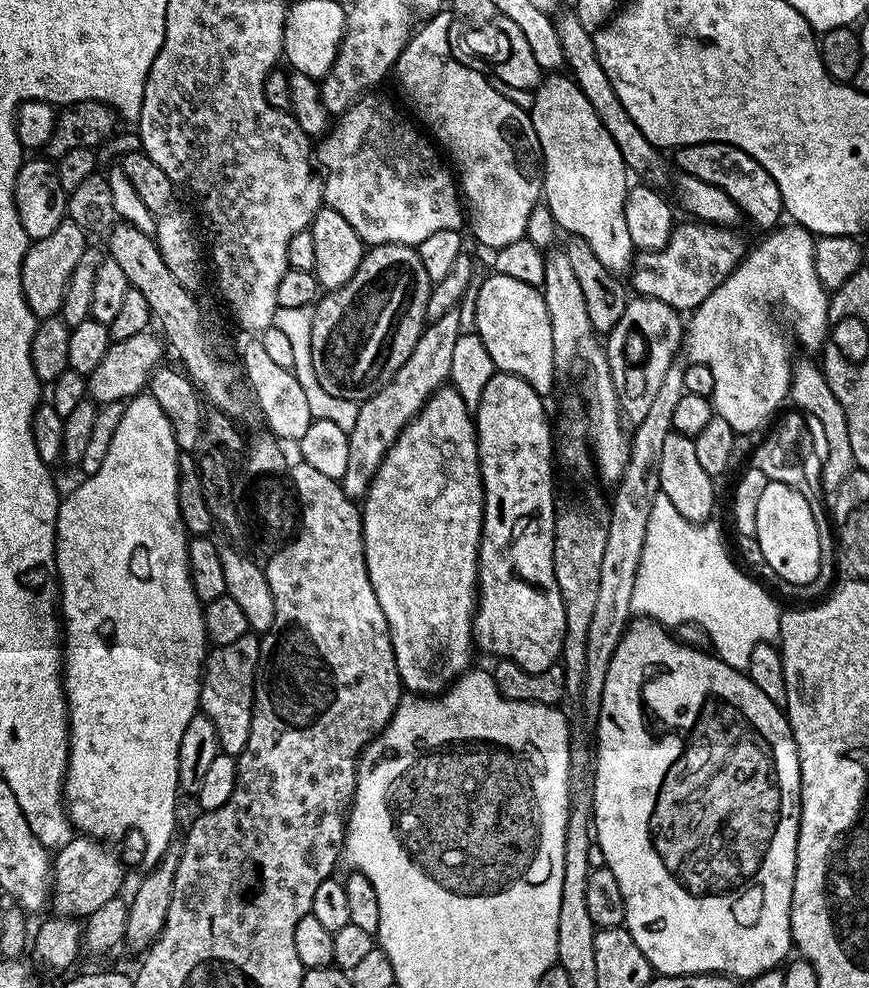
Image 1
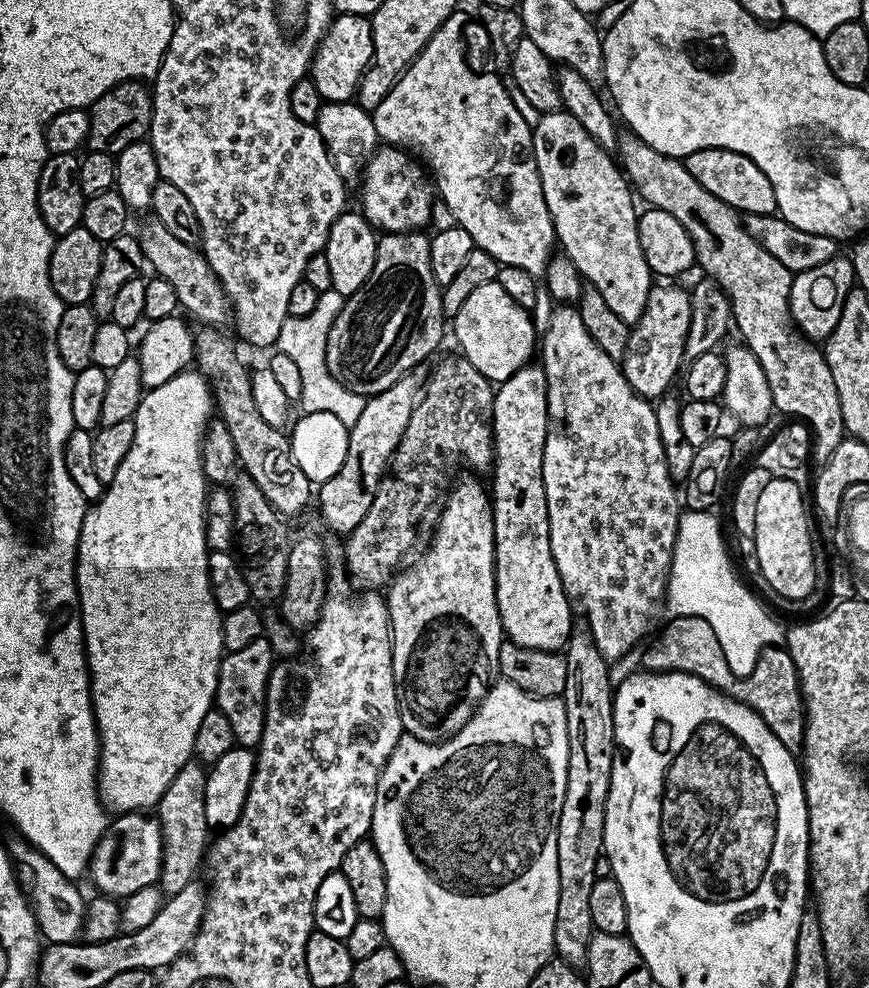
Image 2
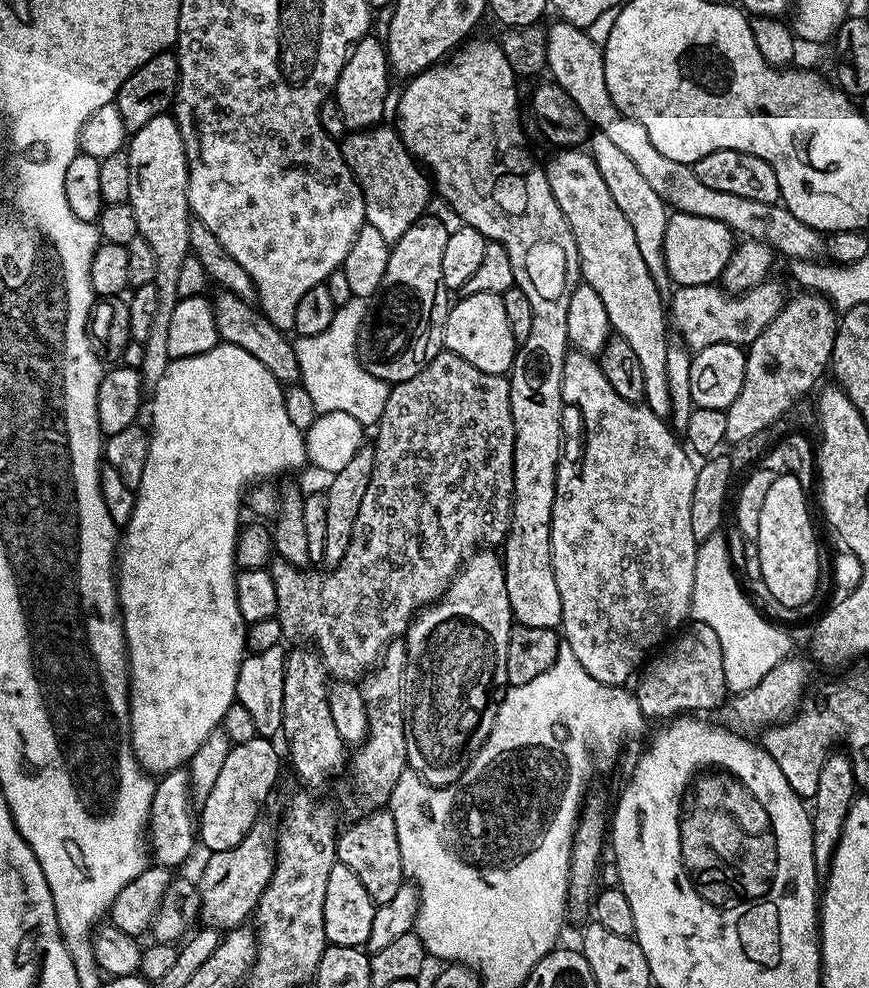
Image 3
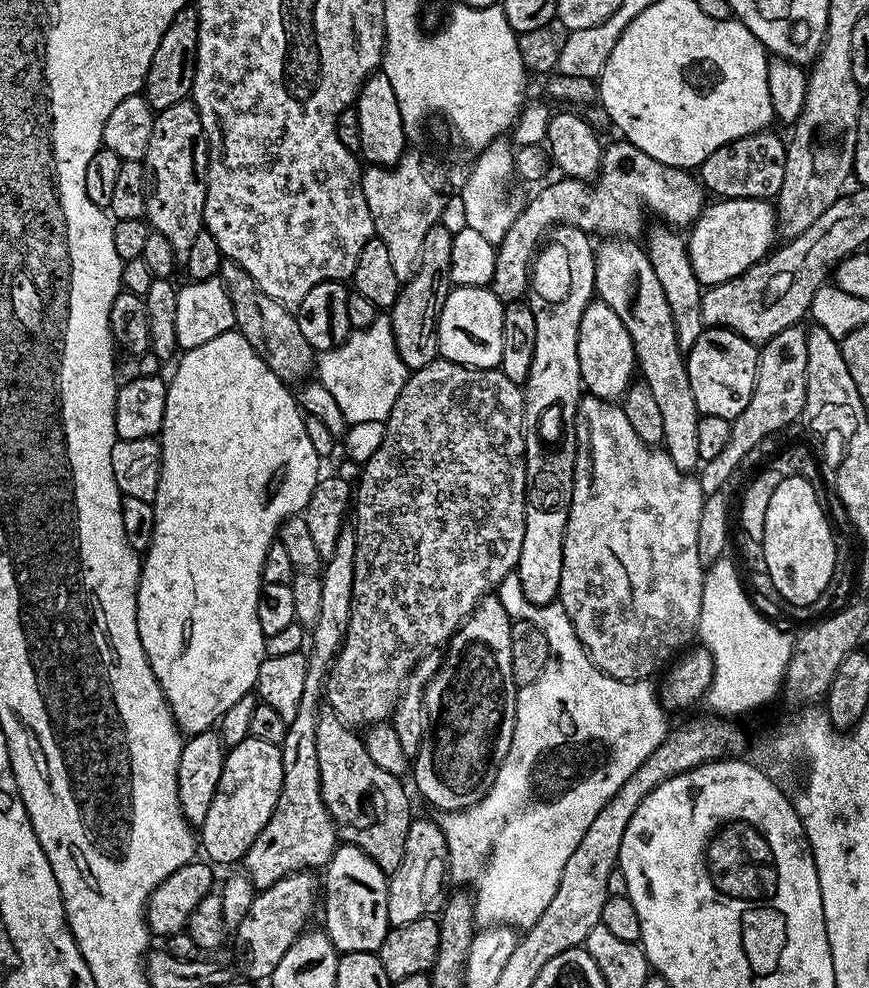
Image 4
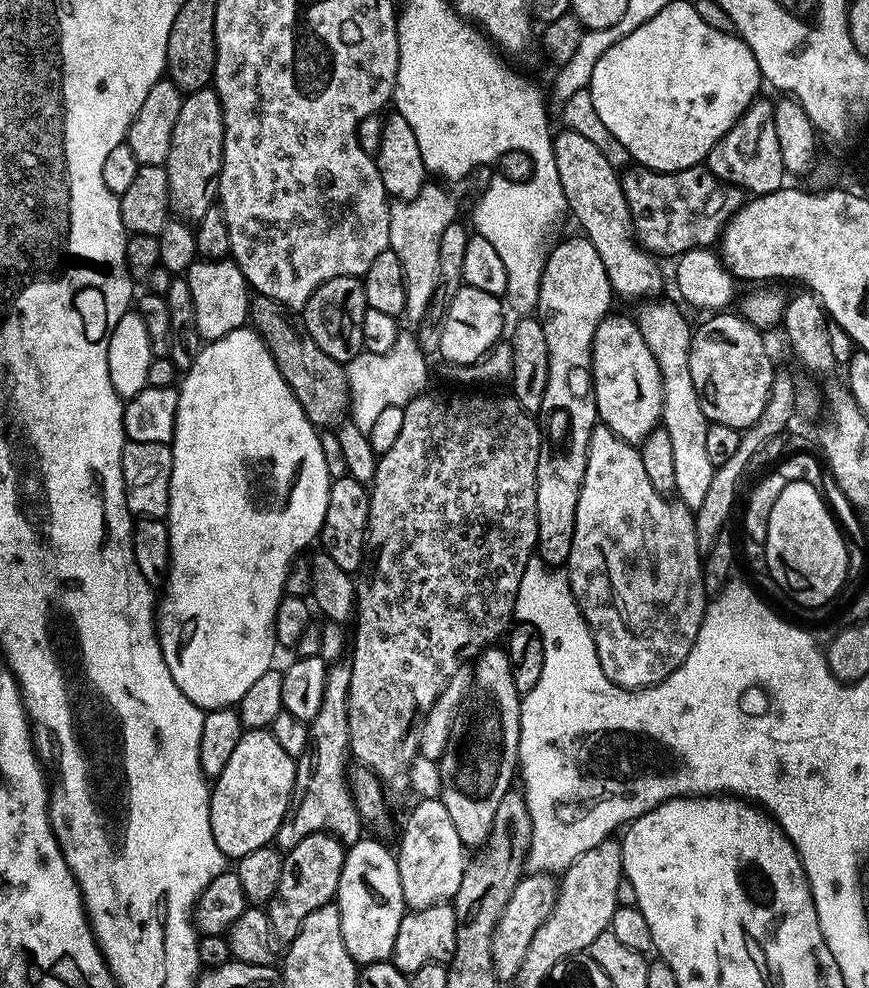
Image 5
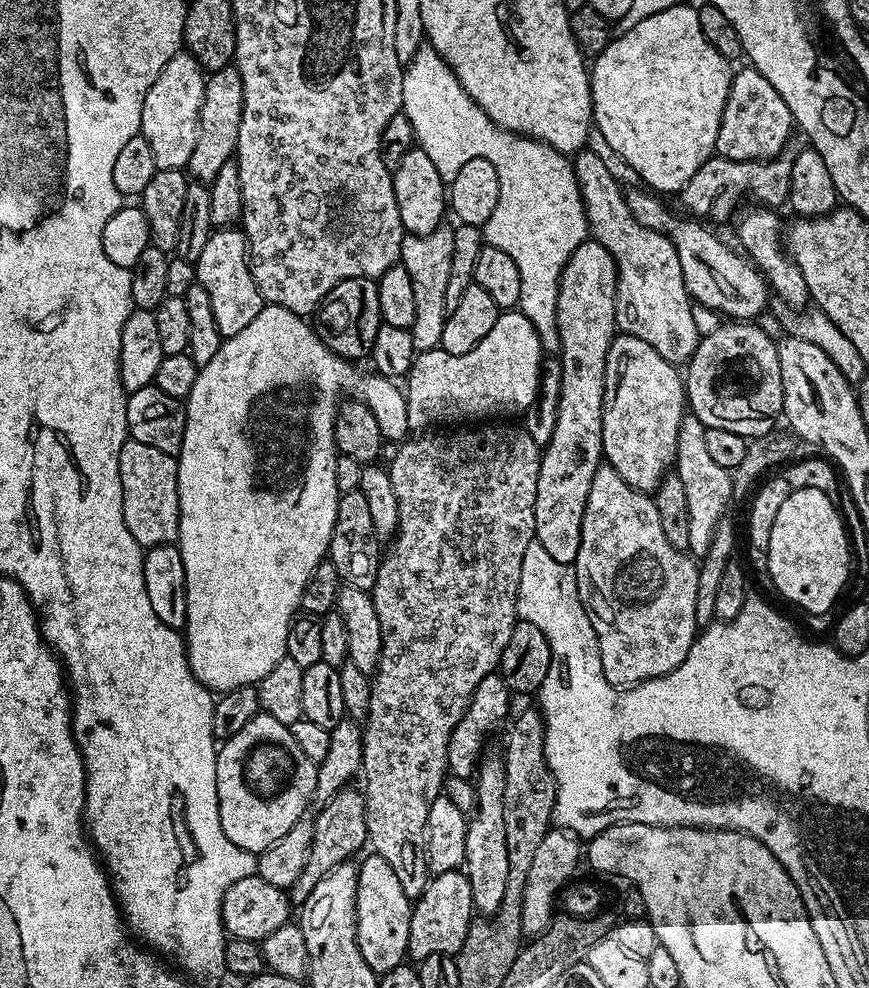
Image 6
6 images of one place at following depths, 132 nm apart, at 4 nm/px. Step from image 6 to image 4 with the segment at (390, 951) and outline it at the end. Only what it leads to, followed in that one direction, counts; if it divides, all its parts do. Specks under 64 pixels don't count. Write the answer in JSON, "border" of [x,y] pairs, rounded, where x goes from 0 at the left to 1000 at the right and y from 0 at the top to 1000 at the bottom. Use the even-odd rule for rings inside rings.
{"border":[[[392,853],[382,865],[371,886],[371,923],[373,919],[372,942],[376,943],[380,953],[388,965],[430,964],[436,965],[446,940],[446,892],[448,888],[412,856]]]}

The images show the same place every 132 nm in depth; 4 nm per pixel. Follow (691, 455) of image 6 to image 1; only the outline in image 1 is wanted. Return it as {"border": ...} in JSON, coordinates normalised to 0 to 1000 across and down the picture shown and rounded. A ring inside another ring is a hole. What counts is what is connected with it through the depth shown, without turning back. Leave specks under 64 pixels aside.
{"border":[[[654,75],[632,76],[616,90],[610,116],[624,159],[624,202],[633,209],[641,232],[650,231],[655,240],[673,243],[697,273],[722,276],[730,262],[720,233],[725,175],[711,148],[707,148],[707,140],[697,136],[697,128],[684,115],[684,107]]]}

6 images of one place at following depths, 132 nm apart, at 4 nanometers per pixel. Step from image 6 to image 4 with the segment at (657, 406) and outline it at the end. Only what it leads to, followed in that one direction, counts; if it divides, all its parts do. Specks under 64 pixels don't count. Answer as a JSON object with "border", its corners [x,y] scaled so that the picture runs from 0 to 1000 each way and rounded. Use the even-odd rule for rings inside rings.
{"border":[[[682,302],[674,314],[670,314],[670,326],[665,326],[665,370],[667,387],[675,400],[705,407],[717,402],[734,372],[730,346],[725,346],[716,322],[711,322],[711,318],[688,302]]]}

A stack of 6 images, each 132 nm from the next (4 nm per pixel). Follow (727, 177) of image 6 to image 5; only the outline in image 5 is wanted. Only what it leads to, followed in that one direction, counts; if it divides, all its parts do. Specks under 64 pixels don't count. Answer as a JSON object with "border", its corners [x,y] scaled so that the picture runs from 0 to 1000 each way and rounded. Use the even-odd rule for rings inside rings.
{"border":[[[727,168],[717,175],[718,199],[727,218],[727,233],[733,247],[756,260],[781,261],[795,251],[815,251],[827,244],[838,228],[838,222],[858,204],[855,190],[846,190],[827,182],[812,168],[802,168],[779,174],[755,174],[751,170]]]}

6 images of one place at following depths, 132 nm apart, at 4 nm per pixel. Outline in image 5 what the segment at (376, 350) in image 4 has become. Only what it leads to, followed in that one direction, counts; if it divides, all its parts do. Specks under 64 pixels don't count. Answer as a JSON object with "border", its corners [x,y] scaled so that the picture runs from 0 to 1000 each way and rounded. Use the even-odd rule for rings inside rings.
{"border":[[[461,334],[458,342],[453,342],[453,350],[449,350],[444,358],[418,355],[400,365],[400,417],[407,431],[425,438],[434,422],[440,421],[440,415],[464,413],[478,401],[484,400],[491,394],[488,392],[493,389],[493,364],[478,339],[473,335]]]}

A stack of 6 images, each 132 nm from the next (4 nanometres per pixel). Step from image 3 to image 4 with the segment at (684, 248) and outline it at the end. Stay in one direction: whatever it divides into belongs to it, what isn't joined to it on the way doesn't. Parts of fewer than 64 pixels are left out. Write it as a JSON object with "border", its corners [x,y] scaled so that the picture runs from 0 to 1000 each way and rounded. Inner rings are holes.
{"border":[[[825,201],[816,205],[807,215],[806,220],[799,226],[789,239],[789,250],[794,269],[799,271],[799,277],[806,282],[807,288],[818,289],[833,287],[842,283],[849,277],[857,275],[865,267],[879,262],[885,255],[890,254],[895,236],[893,234],[893,213],[883,202],[834,202]]]}

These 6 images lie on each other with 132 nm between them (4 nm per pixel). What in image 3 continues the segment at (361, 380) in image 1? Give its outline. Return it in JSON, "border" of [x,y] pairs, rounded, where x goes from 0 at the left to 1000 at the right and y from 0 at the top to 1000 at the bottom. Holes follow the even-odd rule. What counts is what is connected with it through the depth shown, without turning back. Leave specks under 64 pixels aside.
{"border":[[[487,217],[480,221],[474,231],[467,233],[465,239],[450,248],[445,261],[444,275],[441,277],[441,289],[437,297],[429,303],[428,313],[425,317],[423,330],[425,333],[430,333],[430,342],[428,344],[428,353],[423,357],[420,355],[417,363],[428,379],[446,386],[448,390],[461,389],[465,385],[476,383],[476,379],[484,377],[493,369],[493,365],[498,364],[511,352],[511,327],[516,321],[516,313],[518,311],[518,303],[516,304],[518,294],[512,289],[512,285],[509,284],[509,256],[513,253],[513,241],[518,231],[517,228],[511,228],[504,220],[495,218]]]}

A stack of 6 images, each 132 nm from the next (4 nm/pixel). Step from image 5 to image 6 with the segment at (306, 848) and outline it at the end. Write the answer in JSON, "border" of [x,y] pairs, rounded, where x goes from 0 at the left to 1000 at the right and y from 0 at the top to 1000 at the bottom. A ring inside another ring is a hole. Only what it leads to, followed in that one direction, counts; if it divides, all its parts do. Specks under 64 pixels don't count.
{"border":[[[402,796],[392,802],[386,802],[380,809],[372,811],[369,820],[359,830],[359,851],[352,868],[352,877],[348,877],[348,885],[343,885],[343,893],[334,900],[334,911],[337,916],[344,917],[352,909],[357,909],[357,901],[380,885],[391,874],[402,873],[405,865],[423,854],[421,840],[421,820],[419,804],[413,797]]]}

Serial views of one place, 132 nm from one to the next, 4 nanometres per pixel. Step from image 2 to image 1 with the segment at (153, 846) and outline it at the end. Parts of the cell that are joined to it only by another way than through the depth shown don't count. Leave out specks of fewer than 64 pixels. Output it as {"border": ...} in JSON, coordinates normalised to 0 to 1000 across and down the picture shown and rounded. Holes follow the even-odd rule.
{"border":[[[100,844],[84,845],[76,856],[63,859],[60,872],[60,906],[58,908],[59,918],[64,918],[64,923],[70,927],[84,929],[99,929],[108,925],[108,921],[116,919],[121,913],[135,910],[139,906],[138,898],[143,895],[143,879],[138,870],[124,859],[123,853],[116,852]]]}

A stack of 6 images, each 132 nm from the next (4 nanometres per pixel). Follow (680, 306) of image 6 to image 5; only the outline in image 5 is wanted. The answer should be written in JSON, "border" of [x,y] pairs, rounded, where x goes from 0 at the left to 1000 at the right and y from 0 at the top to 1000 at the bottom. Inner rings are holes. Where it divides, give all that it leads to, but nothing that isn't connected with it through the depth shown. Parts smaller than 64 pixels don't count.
{"border":[[[644,132],[639,135],[635,147],[638,164],[642,164],[642,180],[647,180],[647,192],[654,201],[654,215],[667,226],[666,234],[681,246],[684,253],[688,253],[705,297],[731,306],[758,301],[764,287],[761,264],[732,245],[715,175],[697,164],[696,157],[673,137]]]}

